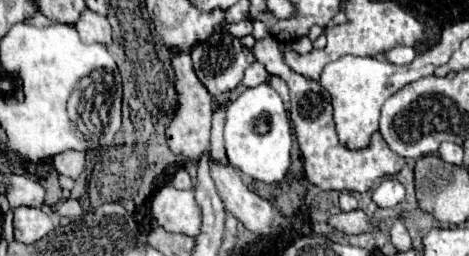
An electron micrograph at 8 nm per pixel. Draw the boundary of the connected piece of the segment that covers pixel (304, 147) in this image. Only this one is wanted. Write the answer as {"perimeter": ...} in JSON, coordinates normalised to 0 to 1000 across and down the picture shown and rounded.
{"perimeter":[[[571,141],[571,148],[546,156],[546,172],[537,180],[537,211],[554,250],[563,250],[563,266],[576,289],[588,289],[601,313],[610,313],[610,328],[618,344],[618,461],[627,484],[627,523],[631,523],[640,594],[644,594],[648,688],[657,711],[674,719],[687,742],[785,750],[814,695],[844,688],[857,664],[861,617],[853,617],[844,594],[836,594],[827,578],[827,563],[819,555],[810,516],[802,516],[793,531],[789,570],[776,586],[742,586],[721,555],[721,531],[712,508],[712,469],[708,469],[704,367],[678,320],[648,305],[610,258],[610,242],[601,234],[601,211],[593,195],[588,148]]]}

